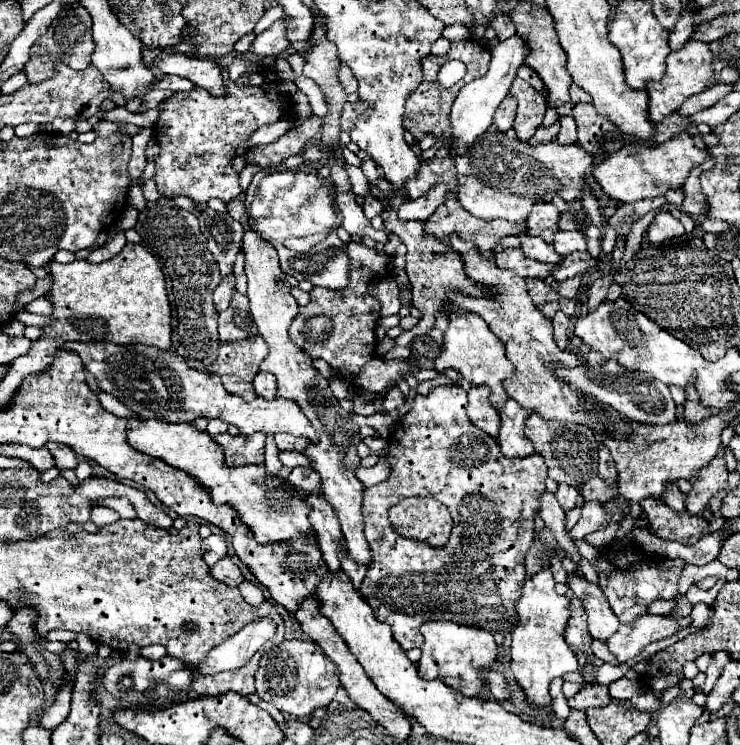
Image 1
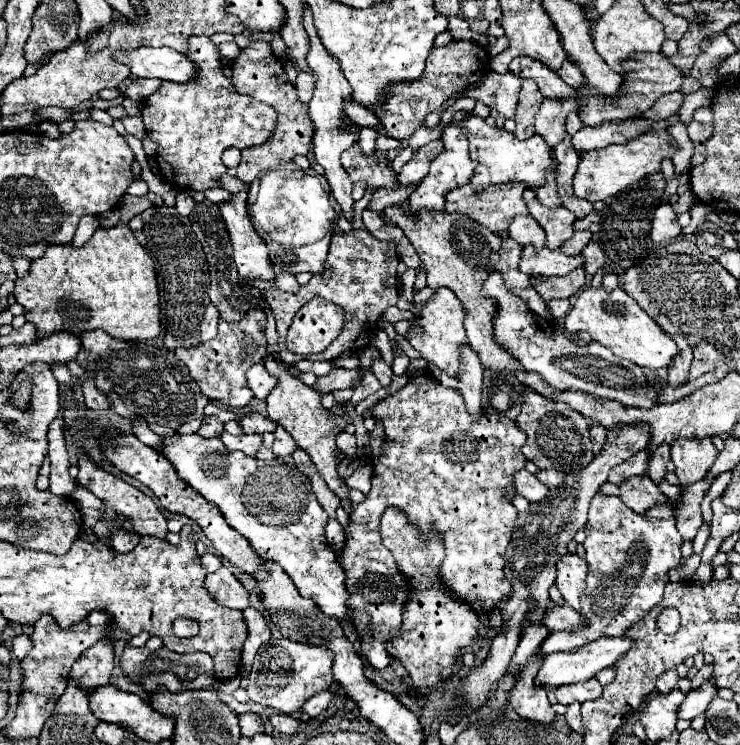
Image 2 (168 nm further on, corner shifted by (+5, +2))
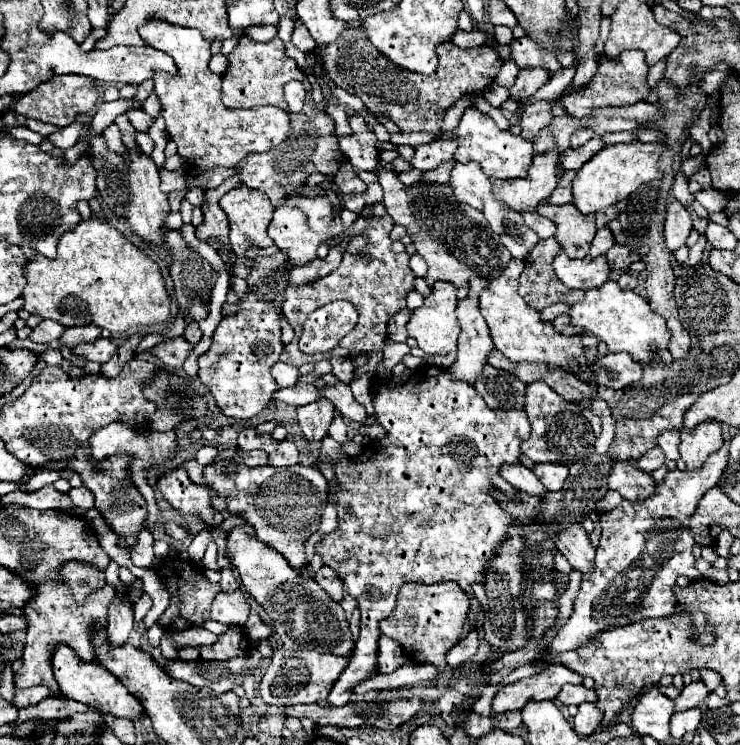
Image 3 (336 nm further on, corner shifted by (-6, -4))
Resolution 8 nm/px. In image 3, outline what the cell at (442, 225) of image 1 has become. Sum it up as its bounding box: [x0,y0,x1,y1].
[493,152,557,212]

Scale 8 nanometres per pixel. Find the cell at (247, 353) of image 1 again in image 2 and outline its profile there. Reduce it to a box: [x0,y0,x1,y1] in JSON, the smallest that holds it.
[174,308,266,408]

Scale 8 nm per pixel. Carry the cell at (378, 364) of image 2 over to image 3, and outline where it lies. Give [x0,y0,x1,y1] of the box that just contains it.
[383,342,409,372]

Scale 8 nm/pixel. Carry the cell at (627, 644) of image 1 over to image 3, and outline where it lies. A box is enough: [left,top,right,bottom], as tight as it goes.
[493,664,583,714]

